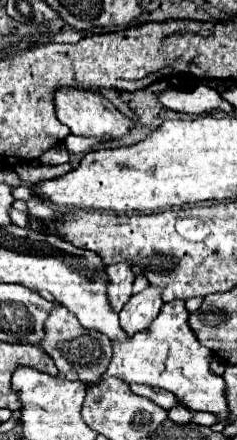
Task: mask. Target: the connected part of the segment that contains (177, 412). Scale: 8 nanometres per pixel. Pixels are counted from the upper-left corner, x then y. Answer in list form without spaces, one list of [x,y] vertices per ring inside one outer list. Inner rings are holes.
[[[173,407],[169,409],[169,419],[173,423],[189,423],[193,419],[193,413],[187,407]]]

